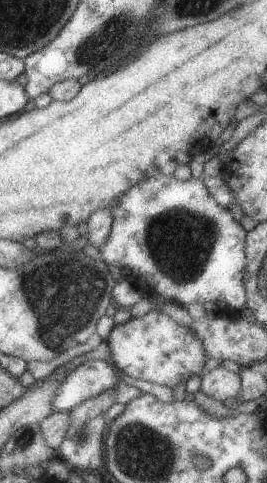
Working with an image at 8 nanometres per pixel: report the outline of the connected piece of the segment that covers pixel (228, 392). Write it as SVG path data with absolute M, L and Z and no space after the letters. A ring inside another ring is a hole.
M220 366L201 377L199 391L204 396L224 402L234 399L240 387L241 378L238 374Z

